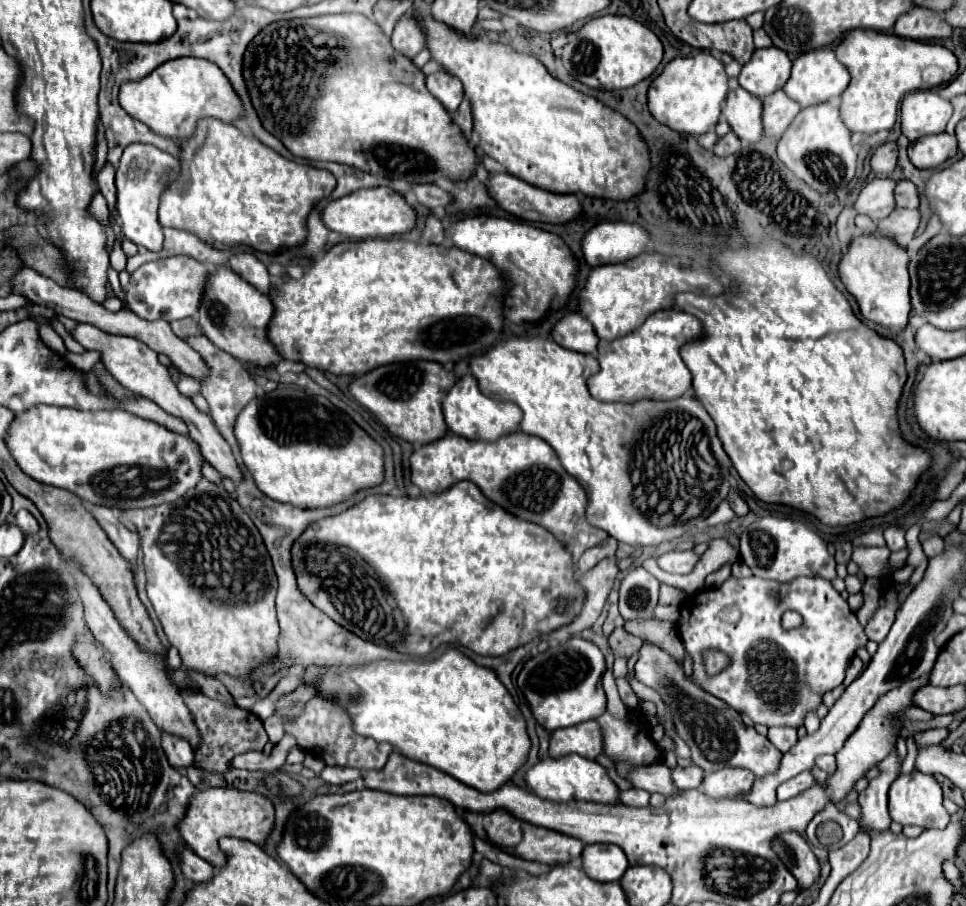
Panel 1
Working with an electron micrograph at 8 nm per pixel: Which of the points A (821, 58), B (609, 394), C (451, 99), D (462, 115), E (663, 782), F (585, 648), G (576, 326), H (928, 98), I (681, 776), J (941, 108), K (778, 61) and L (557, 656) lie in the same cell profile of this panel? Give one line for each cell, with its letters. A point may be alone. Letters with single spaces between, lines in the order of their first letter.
A
B
C
D
E
F L
G
H J
I
K

